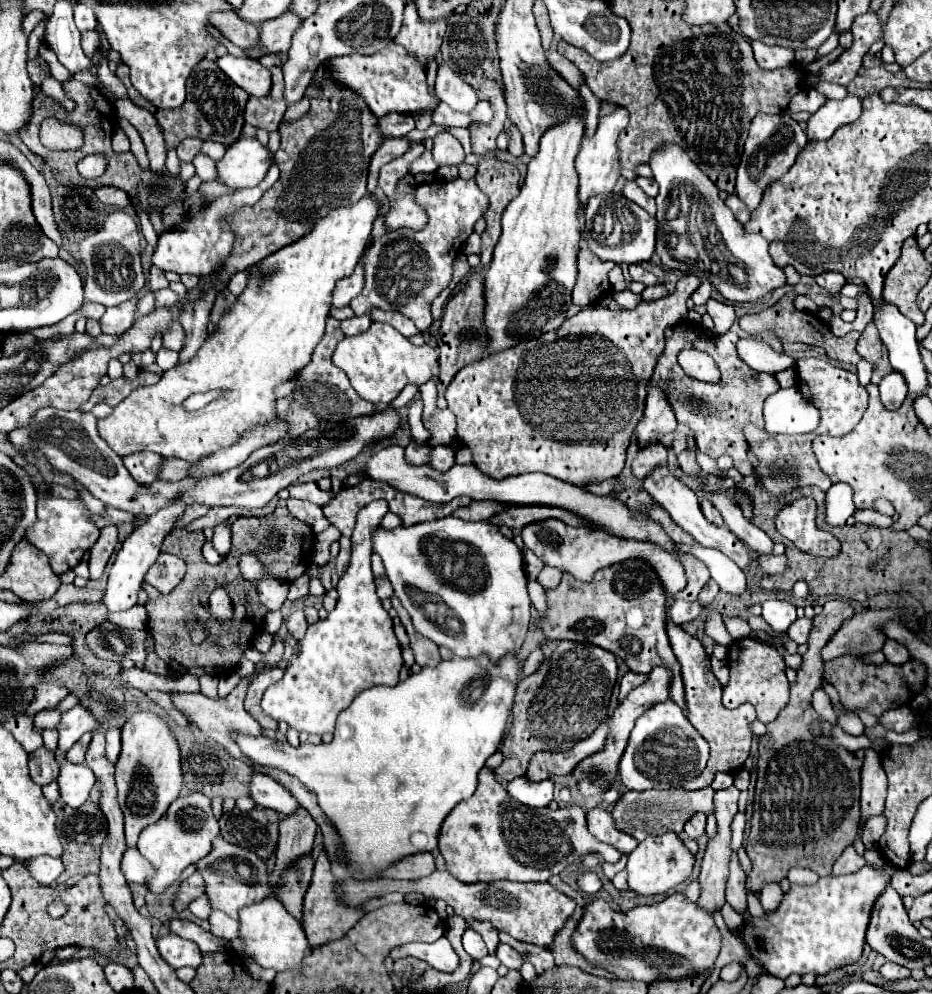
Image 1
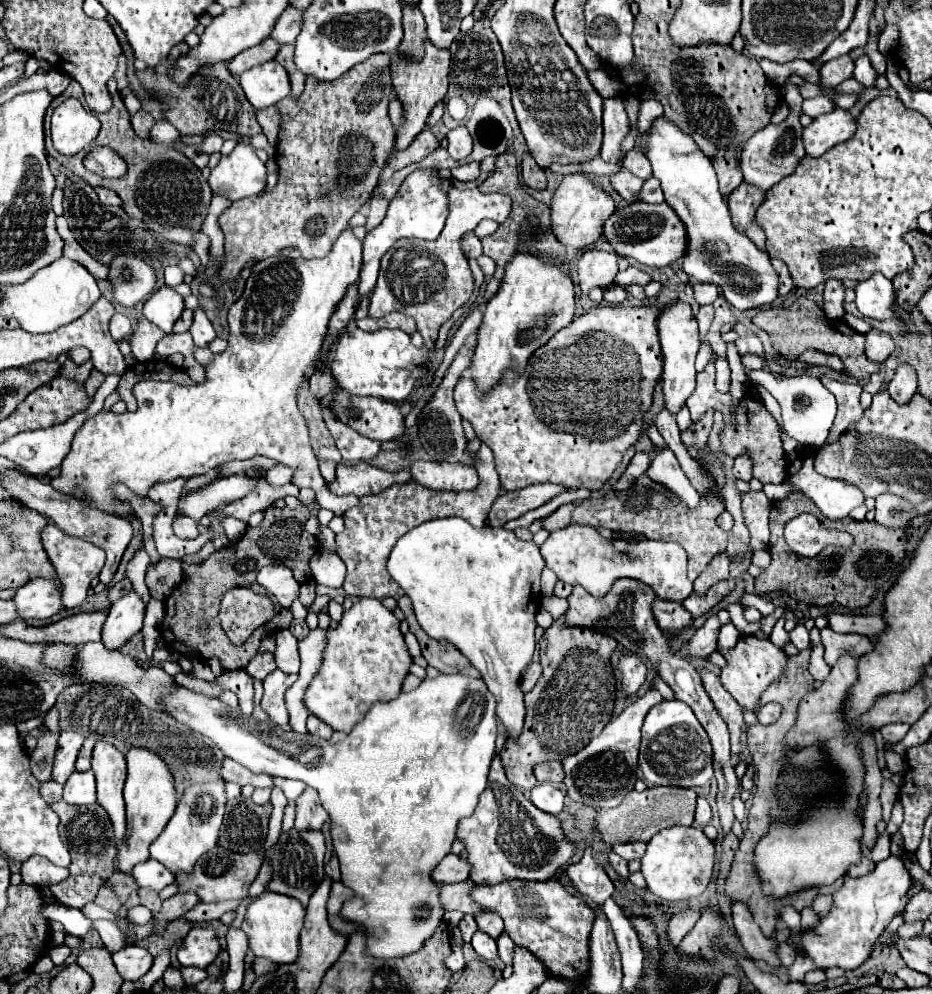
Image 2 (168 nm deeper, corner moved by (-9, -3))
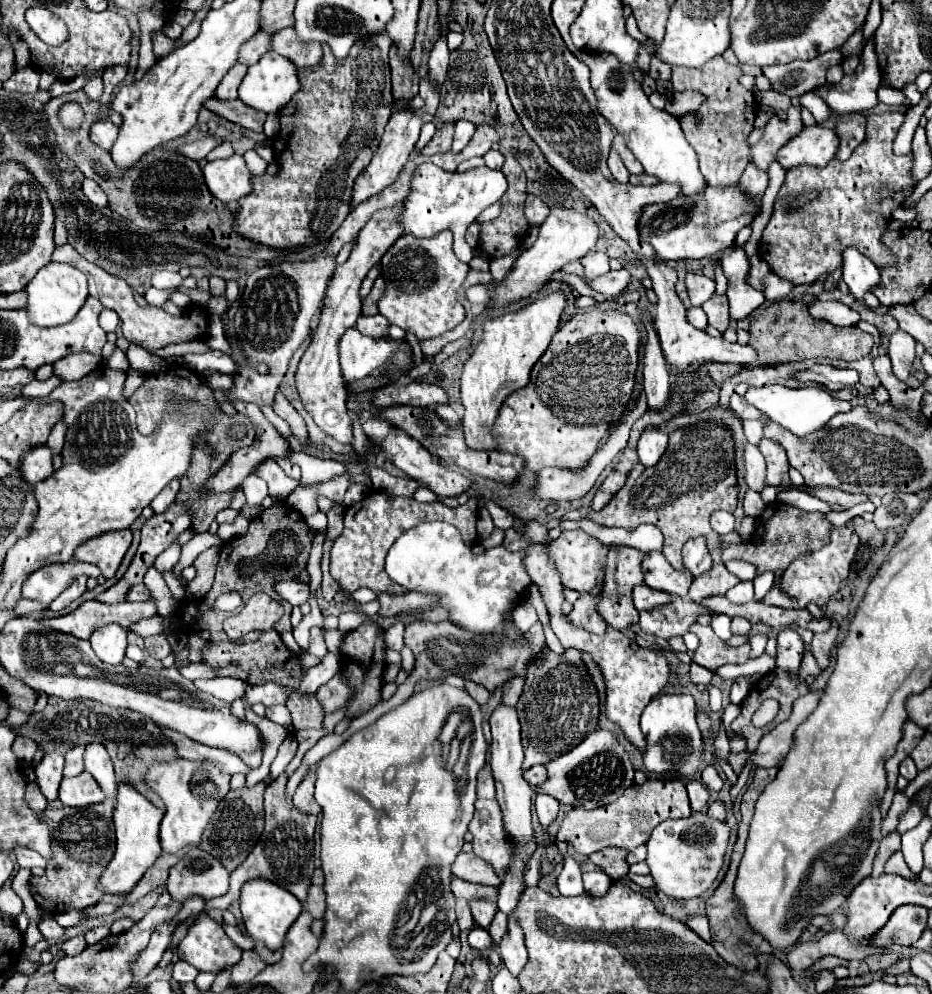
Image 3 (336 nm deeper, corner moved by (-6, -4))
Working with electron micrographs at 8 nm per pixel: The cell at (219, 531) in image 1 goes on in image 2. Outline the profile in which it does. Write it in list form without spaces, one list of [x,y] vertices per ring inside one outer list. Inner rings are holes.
[[[225,516],[219,522],[221,522],[221,526],[223,526],[223,530],[225,530],[225,534],[227,534],[229,540],[237,540],[247,530],[247,526],[241,520],[233,518],[233,516]]]

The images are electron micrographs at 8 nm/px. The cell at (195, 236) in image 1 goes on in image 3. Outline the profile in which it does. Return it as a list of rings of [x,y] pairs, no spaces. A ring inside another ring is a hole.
[[[156,271],[152,275],[152,285],[158,289],[178,289],[182,283],[182,277],[178,273],[168,273],[168,271]]]

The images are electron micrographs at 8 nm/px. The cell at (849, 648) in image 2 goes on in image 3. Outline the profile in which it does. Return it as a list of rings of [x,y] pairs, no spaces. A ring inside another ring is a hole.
[[[834,625],[826,633],[814,633],[810,649],[822,669],[828,667],[828,663],[830,663],[830,653],[832,653],[832,647],[836,645],[836,639],[838,639],[838,625]]]

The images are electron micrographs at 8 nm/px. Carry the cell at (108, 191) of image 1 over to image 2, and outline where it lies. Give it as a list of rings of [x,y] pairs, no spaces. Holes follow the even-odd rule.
[[[96,187],[94,189],[102,204],[106,206],[122,206],[121,199],[112,190],[104,187]]]

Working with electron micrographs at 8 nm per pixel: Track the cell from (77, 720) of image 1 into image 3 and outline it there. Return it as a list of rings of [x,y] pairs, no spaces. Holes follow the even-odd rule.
[[[52,751],[52,753],[44,755],[40,765],[36,767],[36,783],[40,785],[40,789],[48,801],[54,801],[58,797],[62,769],[64,769],[64,755],[60,751]]]

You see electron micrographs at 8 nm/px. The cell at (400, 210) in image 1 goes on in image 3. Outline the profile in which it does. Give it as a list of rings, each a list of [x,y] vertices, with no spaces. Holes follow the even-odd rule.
[[[422,163],[412,173],[412,183],[406,199],[402,201],[402,215],[398,219],[400,227],[404,227],[404,233],[410,233],[420,239],[430,239],[438,235],[444,229],[450,229],[454,233],[456,241],[456,257],[464,263],[470,263],[474,253],[472,247],[466,243],[464,235],[470,223],[478,217],[480,211],[484,211],[488,205],[496,203],[504,191],[506,191],[506,177],[502,171],[488,169],[488,167],[476,167],[464,173],[448,173],[432,163]]]

